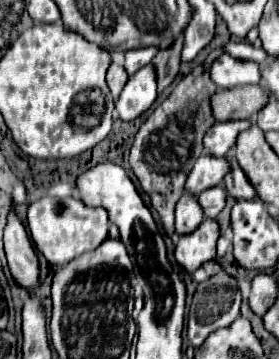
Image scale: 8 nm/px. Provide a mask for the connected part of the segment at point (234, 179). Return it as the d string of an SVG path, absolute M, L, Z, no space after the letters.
M228 156L228 160L234 162L234 172L230 172L230 176L226 176L226 180L224 180L228 194L234 196L236 200L254 200L256 198L254 186L248 182L248 178L242 172L242 168L238 166L238 162L232 156Z

